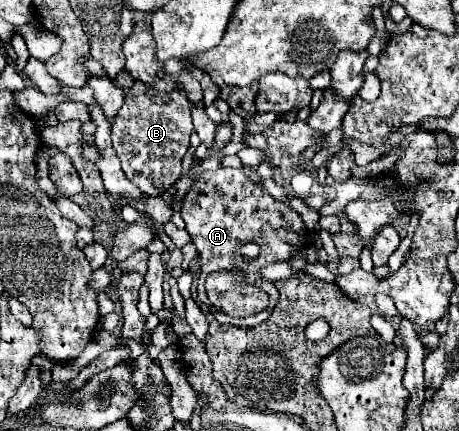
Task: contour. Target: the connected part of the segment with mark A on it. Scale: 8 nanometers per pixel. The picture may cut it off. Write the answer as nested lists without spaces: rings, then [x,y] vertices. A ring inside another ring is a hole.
[[[219,166],[213,172],[203,172],[199,176],[199,180],[191,188],[183,200],[181,206],[181,216],[185,222],[185,229],[192,237],[192,241],[197,246],[197,252],[201,256],[201,274],[199,274],[199,282],[201,286],[205,286],[205,278],[213,272],[239,272],[243,274],[245,282],[249,284],[257,284],[267,296],[269,296],[269,304],[263,312],[249,316],[249,318],[231,318],[223,312],[217,312],[213,306],[209,308],[211,314],[221,322],[221,324],[233,324],[233,326],[245,326],[245,328],[253,328],[257,324],[261,324],[273,310],[273,306],[277,304],[279,292],[273,286],[273,282],[263,280],[257,276],[257,270],[261,266],[267,266],[271,262],[277,260],[289,260],[289,256],[295,250],[303,250],[303,244],[309,244],[311,234],[307,232],[301,216],[287,204],[275,200],[267,190],[255,186],[245,174],[243,170],[235,170],[235,168],[223,168]],[[255,240],[261,248],[261,254],[257,260],[253,262],[245,262],[239,256],[239,248],[247,242]]]

